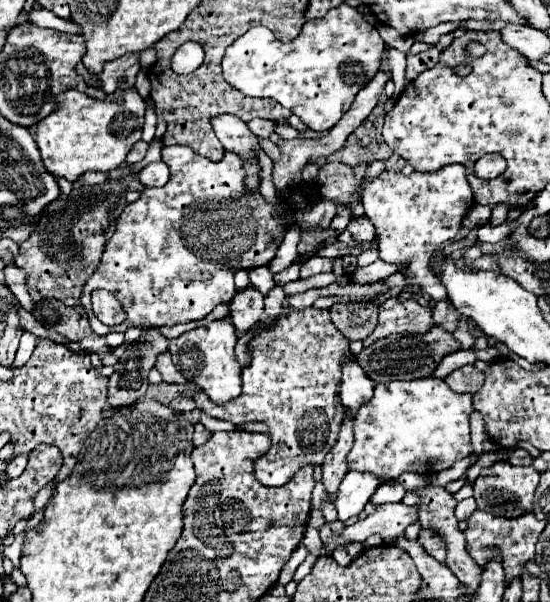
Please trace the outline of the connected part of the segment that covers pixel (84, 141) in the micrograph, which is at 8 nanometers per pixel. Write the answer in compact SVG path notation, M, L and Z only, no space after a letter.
M76 89L56 97L58 109L42 119L36 129L36 145L42 153L44 167L54 177L76 181L86 171L110 171L126 161L128 151L140 141L146 103L136 89L118 89L102 101L88 97Z

